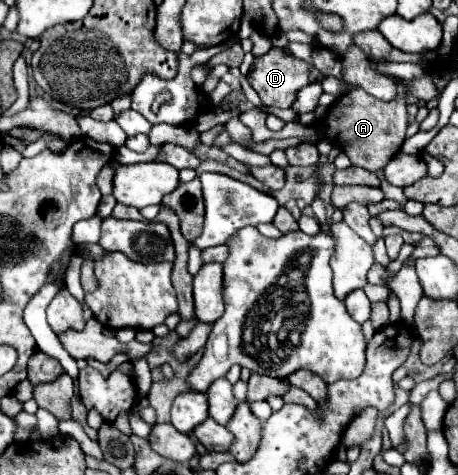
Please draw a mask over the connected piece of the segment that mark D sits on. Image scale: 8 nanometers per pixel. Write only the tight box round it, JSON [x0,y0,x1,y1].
[250,47,310,109]

